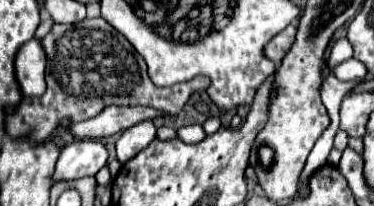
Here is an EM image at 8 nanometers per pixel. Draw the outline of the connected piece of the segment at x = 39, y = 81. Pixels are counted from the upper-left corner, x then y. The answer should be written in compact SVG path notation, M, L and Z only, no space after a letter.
M30 39L16 55L16 79L26 97L42 95L46 91L46 51L42 51L42 39Z

